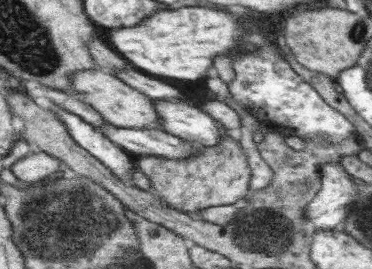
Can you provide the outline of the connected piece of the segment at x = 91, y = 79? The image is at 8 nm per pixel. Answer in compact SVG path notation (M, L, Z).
M98 67L93 70L73 72L72 81L74 90L82 100L99 111L107 122L119 128L161 129L161 115L157 113L155 100L121 80L121 77Z

